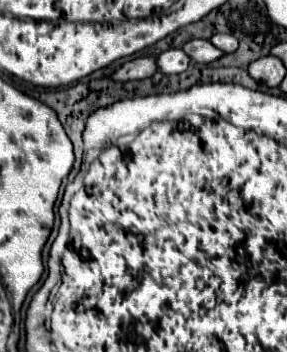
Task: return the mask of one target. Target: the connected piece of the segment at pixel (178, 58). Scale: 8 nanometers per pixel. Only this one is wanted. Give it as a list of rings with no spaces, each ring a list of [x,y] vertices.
[[[171,48],[157,56],[157,66],[159,66],[159,72],[163,72],[163,74],[185,72],[189,62],[191,62],[191,58],[181,48]]]

